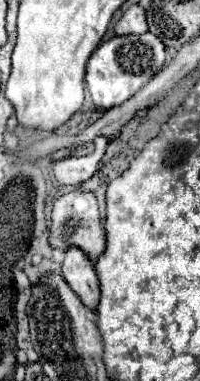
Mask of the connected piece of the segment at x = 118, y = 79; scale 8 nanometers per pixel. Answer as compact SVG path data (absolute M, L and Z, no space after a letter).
M153 33L143 35L125 35L103 41L99 49L91 55L85 71L85 85L91 93L93 103L99 109L111 109L129 99L135 91L139 91L155 73L161 71L165 63L165 45Z

